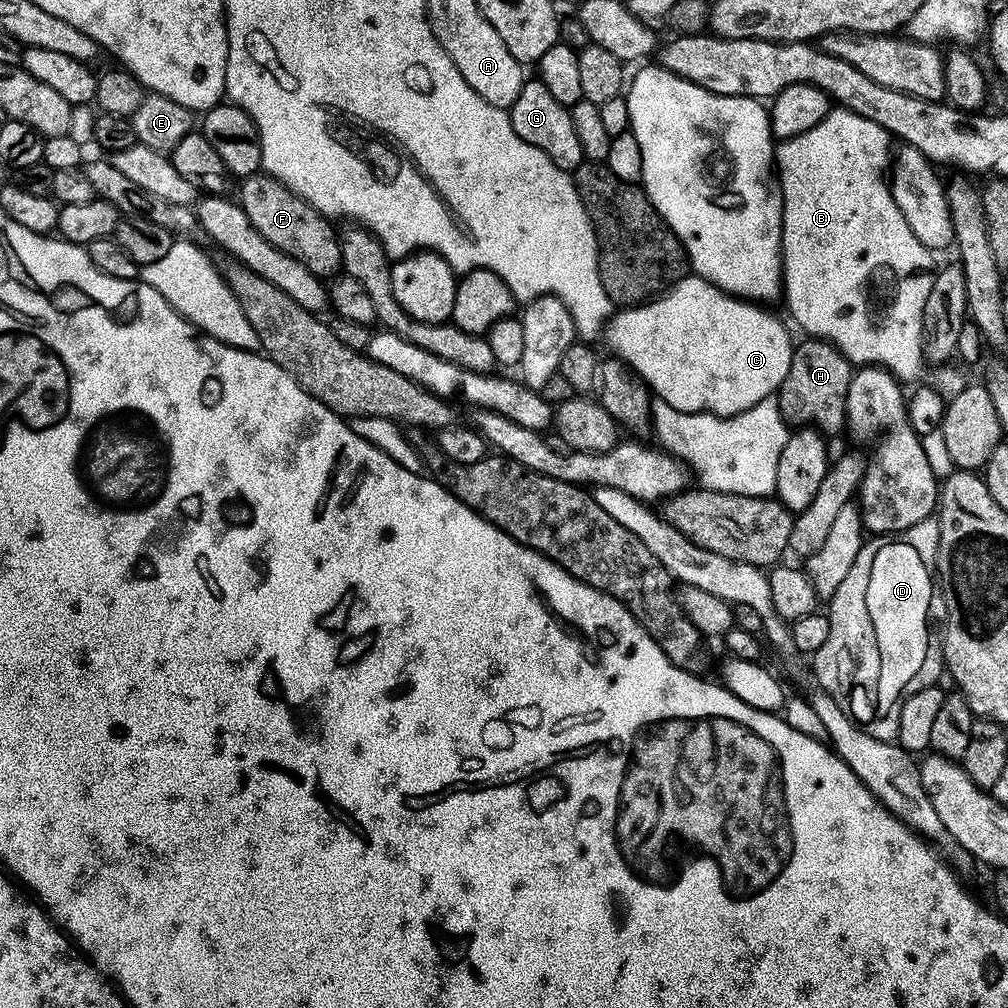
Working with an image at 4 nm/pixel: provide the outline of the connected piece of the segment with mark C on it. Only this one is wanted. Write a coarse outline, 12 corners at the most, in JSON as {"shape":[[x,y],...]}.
{"shape":[[686,274],[617,311],[615,355],[674,410],[779,393],[794,339]]}

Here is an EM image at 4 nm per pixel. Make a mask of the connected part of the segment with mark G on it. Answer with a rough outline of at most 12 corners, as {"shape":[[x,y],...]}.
{"shape":[[525,79],[514,134],[569,174],[585,163],[569,105]]}

